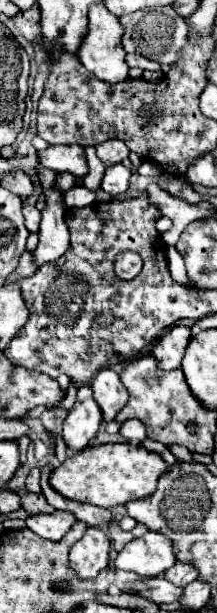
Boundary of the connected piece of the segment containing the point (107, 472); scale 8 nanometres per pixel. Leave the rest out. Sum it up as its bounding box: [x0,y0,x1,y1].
[49,443,165,509]

